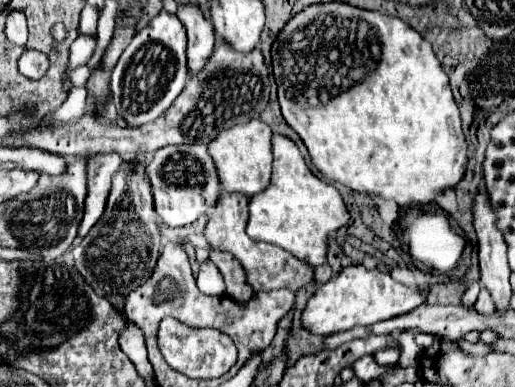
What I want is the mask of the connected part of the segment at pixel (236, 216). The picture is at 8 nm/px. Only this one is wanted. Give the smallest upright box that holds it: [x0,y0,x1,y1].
[205,192,313,292]

